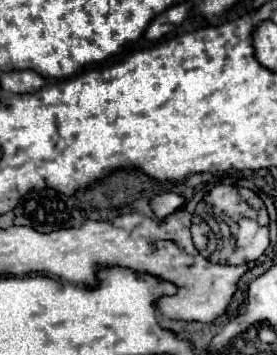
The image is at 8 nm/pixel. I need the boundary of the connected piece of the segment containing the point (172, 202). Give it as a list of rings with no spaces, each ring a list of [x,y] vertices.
[[[162,194],[162,196],[154,196],[152,210],[154,210],[156,218],[160,220],[160,218],[166,218],[168,214],[176,212],[178,208],[182,208],[184,202],[186,200],[182,196],[178,196],[178,194]]]

